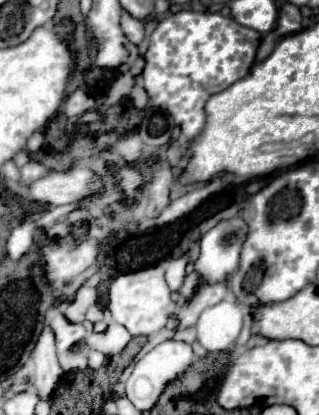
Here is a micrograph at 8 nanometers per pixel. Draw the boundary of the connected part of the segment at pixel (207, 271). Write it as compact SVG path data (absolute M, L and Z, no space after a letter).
M240 217L220 221L202 237L200 257L194 269L208 283L224 283L238 269L240 247L246 237L246 223Z

